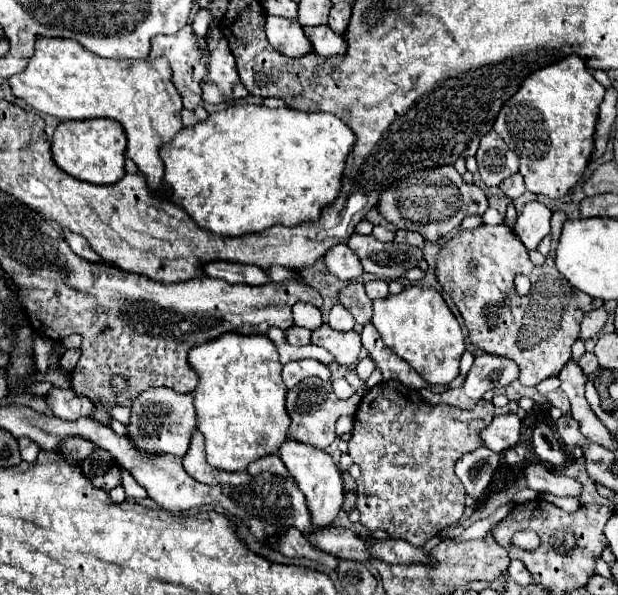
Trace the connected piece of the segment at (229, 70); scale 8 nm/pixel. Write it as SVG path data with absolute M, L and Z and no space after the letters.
M213 27L209 29L205 39L211 51L211 59L209 59L209 75L203 79L203 85L201 85L203 101L219 105L225 101L247 97L249 91L239 81L235 59L223 33L217 27Z

